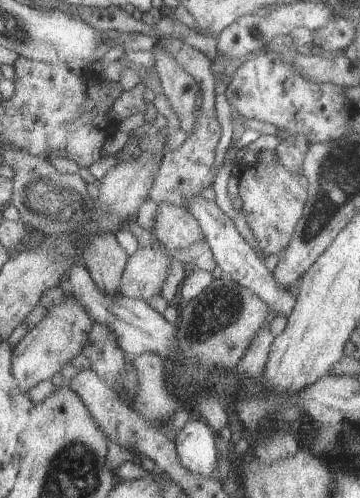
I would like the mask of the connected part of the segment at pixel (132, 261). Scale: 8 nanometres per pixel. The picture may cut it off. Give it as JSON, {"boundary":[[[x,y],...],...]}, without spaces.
{"boundary":[[[139,247],[129,256],[121,277],[119,292],[124,297],[148,301],[160,294],[173,256],[153,247]]]}

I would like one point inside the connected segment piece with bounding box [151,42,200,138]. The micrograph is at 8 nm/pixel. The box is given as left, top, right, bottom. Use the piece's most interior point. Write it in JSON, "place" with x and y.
{"place":[180,89]}

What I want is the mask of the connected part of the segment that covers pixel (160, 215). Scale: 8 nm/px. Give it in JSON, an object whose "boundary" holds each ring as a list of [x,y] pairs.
{"boundary":[[[165,203],[158,207],[152,232],[168,252],[190,248],[205,240],[202,228],[186,208]]]}

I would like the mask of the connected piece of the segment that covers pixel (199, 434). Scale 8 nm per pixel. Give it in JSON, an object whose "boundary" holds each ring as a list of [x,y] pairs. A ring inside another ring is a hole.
{"boundary":[[[192,418],[175,437],[180,463],[196,475],[210,477],[219,459],[217,436],[201,418]]]}

